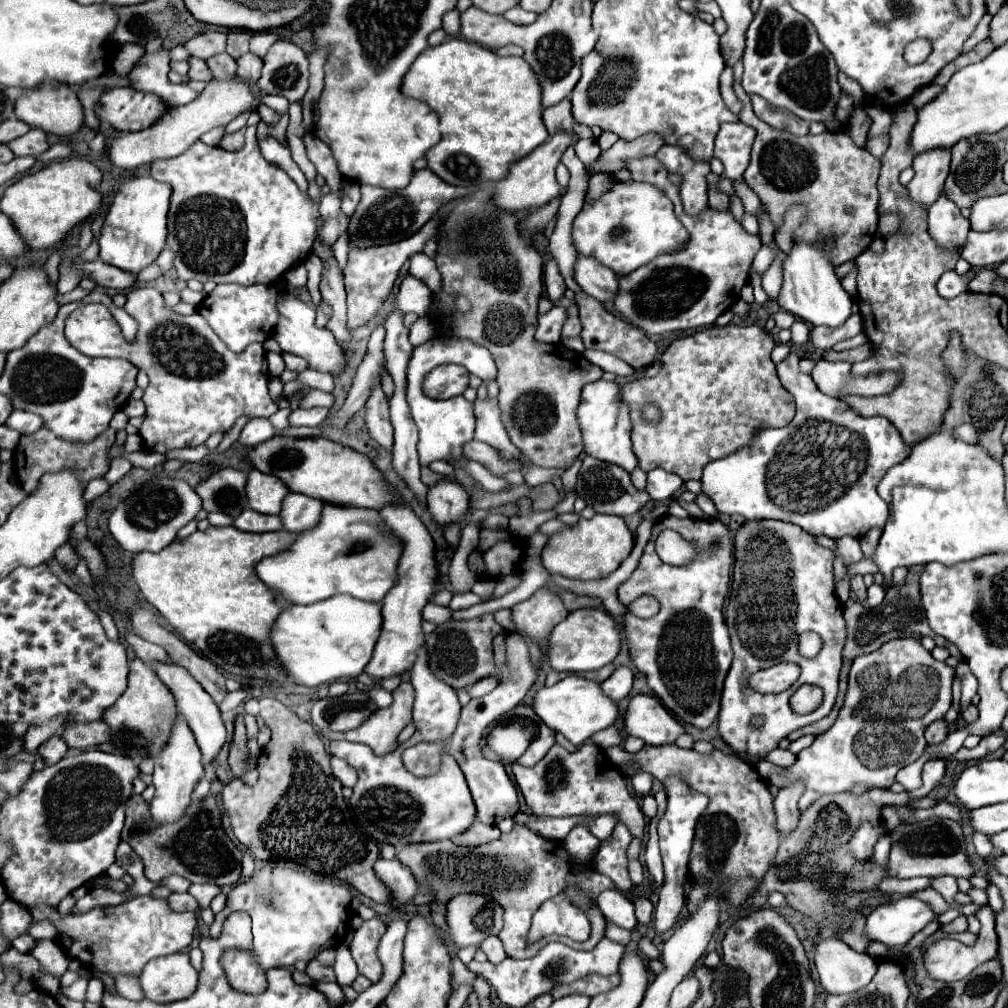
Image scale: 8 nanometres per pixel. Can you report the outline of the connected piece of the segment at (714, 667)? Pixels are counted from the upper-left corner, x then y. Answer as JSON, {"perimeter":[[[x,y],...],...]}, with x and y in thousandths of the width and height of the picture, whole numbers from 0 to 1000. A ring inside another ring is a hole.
{"perimeter":[[[659,512],[647,522],[647,532],[637,548],[633,563],[613,583],[613,593],[619,601],[625,601],[639,589],[653,595],[655,605],[647,613],[633,613],[627,607],[621,607],[619,623],[623,631],[625,655],[641,671],[645,685],[657,694],[657,698],[679,718],[694,724],[700,724],[712,710],[716,679],[726,659],[724,631],[716,611],[728,558],[726,542],[726,530],[714,516],[702,518]],[[659,524],[667,524],[677,530],[677,534],[692,540],[698,546],[694,556],[677,563],[661,562],[649,548],[649,536]],[[706,536],[714,538],[708,548],[702,546]]]}

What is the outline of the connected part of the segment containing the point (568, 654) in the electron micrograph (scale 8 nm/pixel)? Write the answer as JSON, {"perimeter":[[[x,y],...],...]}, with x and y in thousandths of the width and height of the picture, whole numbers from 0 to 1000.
{"perimeter":[[[577,603],[565,607],[556,619],[550,621],[540,641],[540,649],[544,653],[546,663],[552,667],[595,665],[611,653],[615,645],[615,633],[615,621],[603,607],[595,603]]]}

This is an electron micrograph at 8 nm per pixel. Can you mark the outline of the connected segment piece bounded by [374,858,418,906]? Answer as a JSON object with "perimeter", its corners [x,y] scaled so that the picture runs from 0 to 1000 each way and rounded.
{"perimeter":[[[375,851],[371,857],[373,869],[385,879],[389,881],[389,889],[391,889],[391,897],[403,897],[409,893],[409,889],[415,883],[415,875],[411,871],[411,867],[407,865],[405,859],[397,857],[397,853],[383,853],[383,851]]]}

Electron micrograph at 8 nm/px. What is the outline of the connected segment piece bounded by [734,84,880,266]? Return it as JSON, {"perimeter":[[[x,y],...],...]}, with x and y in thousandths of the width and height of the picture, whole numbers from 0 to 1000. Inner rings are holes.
{"perimeter":[[[728,83],[728,91],[736,101],[732,117],[750,129],[746,157],[738,171],[738,179],[752,192],[756,202],[764,206],[770,226],[774,224],[776,210],[784,202],[800,202],[802,218],[796,226],[792,226],[792,230],[788,230],[788,238],[808,240],[825,232],[827,244],[821,254],[827,264],[851,256],[863,244],[871,226],[869,181],[873,173],[873,159],[859,147],[851,147],[839,131],[815,131],[792,137],[784,131],[764,127],[750,117],[744,97],[734,83]]]}

